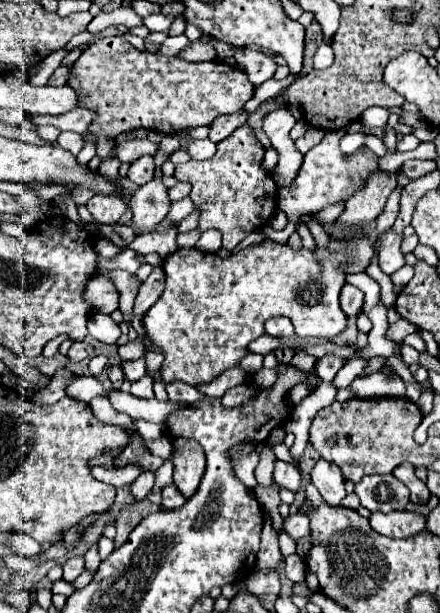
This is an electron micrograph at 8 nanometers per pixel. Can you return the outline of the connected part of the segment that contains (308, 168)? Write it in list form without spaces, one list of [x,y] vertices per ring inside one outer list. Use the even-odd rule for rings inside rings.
[[[327,132],[325,138],[305,154],[301,170],[299,170],[297,178],[291,182],[291,186],[281,188],[277,192],[277,208],[287,214],[287,226],[282,231],[268,231],[266,226],[263,226],[262,232],[274,242],[287,243],[291,234],[296,231],[295,224],[301,220],[301,216],[321,212],[323,208],[327,208],[331,204],[345,204],[357,190],[365,188],[369,176],[379,170],[381,170],[379,156],[373,150],[363,146],[353,154],[343,154],[339,150],[339,140],[337,140],[335,132]]]

